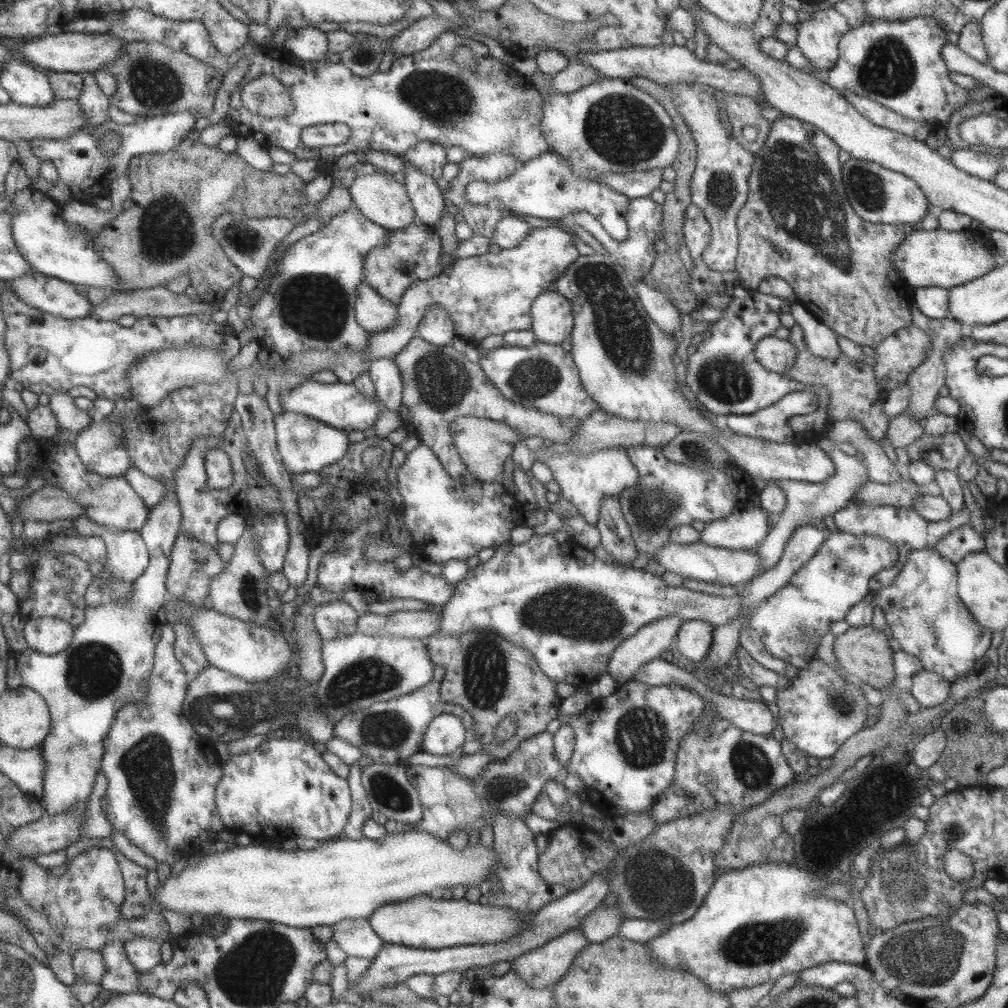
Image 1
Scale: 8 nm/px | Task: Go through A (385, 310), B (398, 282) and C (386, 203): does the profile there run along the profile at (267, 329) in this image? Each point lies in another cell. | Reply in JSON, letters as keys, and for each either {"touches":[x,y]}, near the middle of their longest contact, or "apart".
{"A":{"touches":[353,308]},"B":{"touches":[368,251]},"C":{"touches":[370,220]}}

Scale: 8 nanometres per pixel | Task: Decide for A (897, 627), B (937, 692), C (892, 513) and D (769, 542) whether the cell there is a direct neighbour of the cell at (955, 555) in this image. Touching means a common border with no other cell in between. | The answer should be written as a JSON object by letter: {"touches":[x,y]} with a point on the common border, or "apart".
{"A":{"touches":[943,556]},"B":"apart","C":{"touches":[948,533]},"D":"apart"}

